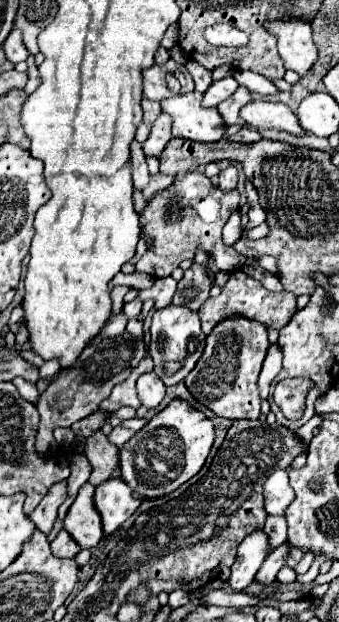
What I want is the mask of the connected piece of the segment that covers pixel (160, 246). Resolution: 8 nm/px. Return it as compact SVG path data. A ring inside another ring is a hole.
M196 170L186 172L172 186L154 194L146 202L144 212L140 214L142 234L150 238L150 250L138 260L136 272L146 272L154 278L170 276L170 272L178 268L182 260L194 258L198 246L214 254L218 270L238 270L240 266L244 266L246 258L238 254L232 246L226 246L222 242L222 228L230 218L230 214L238 208L238 200L240 200L238 190L222 192L218 186L210 182L206 174ZM156 224L166 224L166 226L156 226Z

